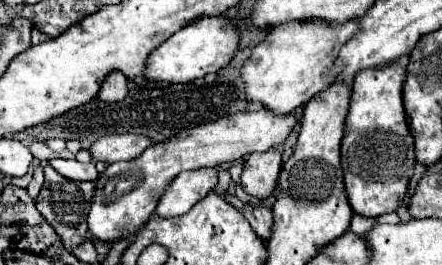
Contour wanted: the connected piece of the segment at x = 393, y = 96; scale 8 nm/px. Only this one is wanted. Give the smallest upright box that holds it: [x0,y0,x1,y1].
[341,57,415,219]

